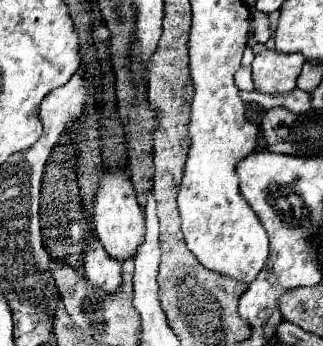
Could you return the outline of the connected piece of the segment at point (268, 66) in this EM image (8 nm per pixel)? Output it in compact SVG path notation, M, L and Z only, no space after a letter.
M256 43L252 51L256 53L252 61L252 79L256 91L268 95L288 95L296 89L296 79L306 61L300 53L284 55L268 49L262 43Z

